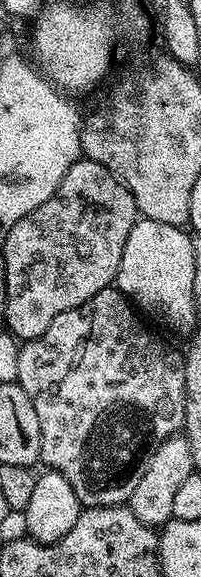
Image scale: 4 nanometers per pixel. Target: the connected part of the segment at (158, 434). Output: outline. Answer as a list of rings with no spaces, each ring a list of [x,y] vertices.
[[[110,287],[91,295],[87,303],[55,315],[39,339],[19,348],[16,384],[39,415],[40,460],[63,475],[82,506],[91,509],[126,504],[153,452],[167,438],[180,434],[185,424],[185,353],[156,337],[141,320],[133,302],[120,289]]]

